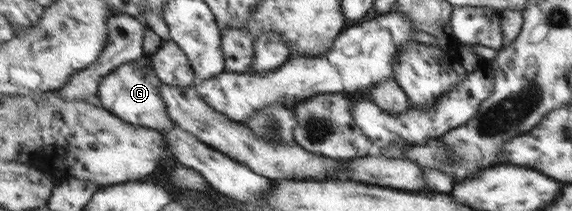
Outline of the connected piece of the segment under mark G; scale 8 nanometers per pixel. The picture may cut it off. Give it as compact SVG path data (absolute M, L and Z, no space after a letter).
M144 55L137 60L117 67L112 73L102 78L99 85L99 96L103 106L116 114L120 119L135 126L144 126L165 131L175 127L174 120L169 116L165 99L161 96L163 82L157 76L153 66L153 58Z

